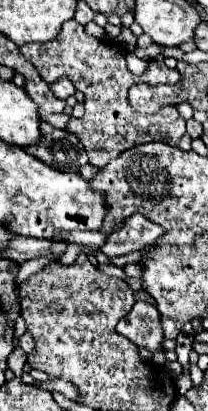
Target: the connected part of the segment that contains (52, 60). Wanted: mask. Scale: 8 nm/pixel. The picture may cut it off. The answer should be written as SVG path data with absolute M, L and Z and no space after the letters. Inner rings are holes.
M69 20L63 24L61 34L45 44L25 44L19 52L39 70L41 78L49 84L59 78L69 78L77 90L85 94L85 116L81 120L69 120L67 130L81 138L81 144L89 156L89 164L103 168L109 160L117 158L121 152L145 144L145 142L167 142L181 150L191 150L191 136L185 130L185 120L175 108L163 108L153 116L135 114L127 106L127 90L135 82L147 84L177 84L181 74L163 64L163 60L151 60L147 72L137 78L127 70L125 48L113 44L111 40L99 40L85 32L85 26Z

